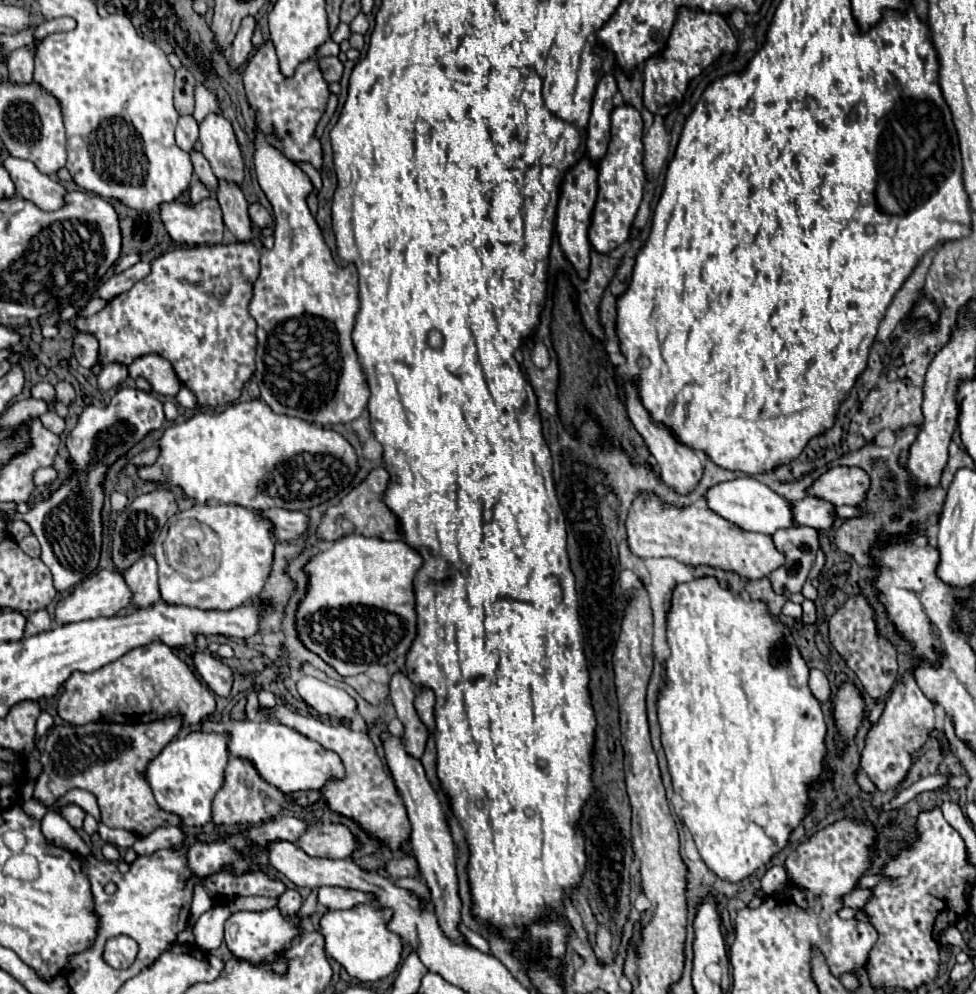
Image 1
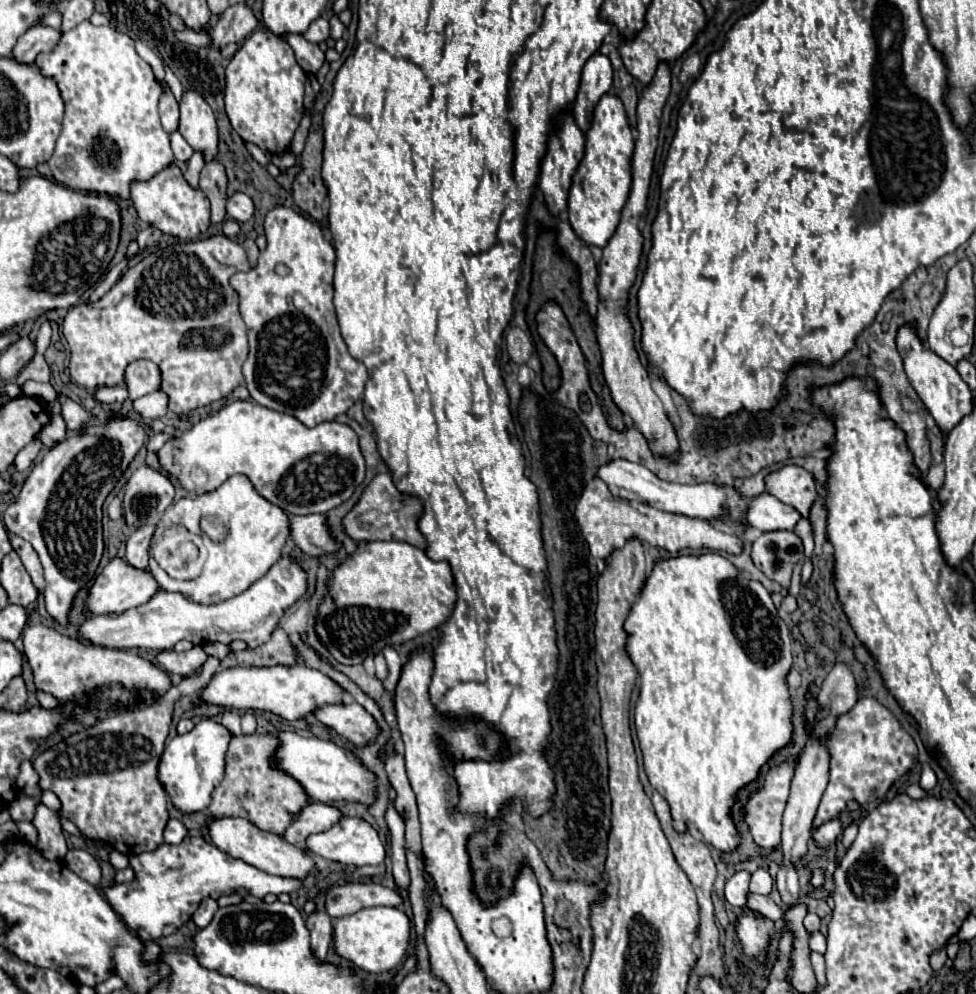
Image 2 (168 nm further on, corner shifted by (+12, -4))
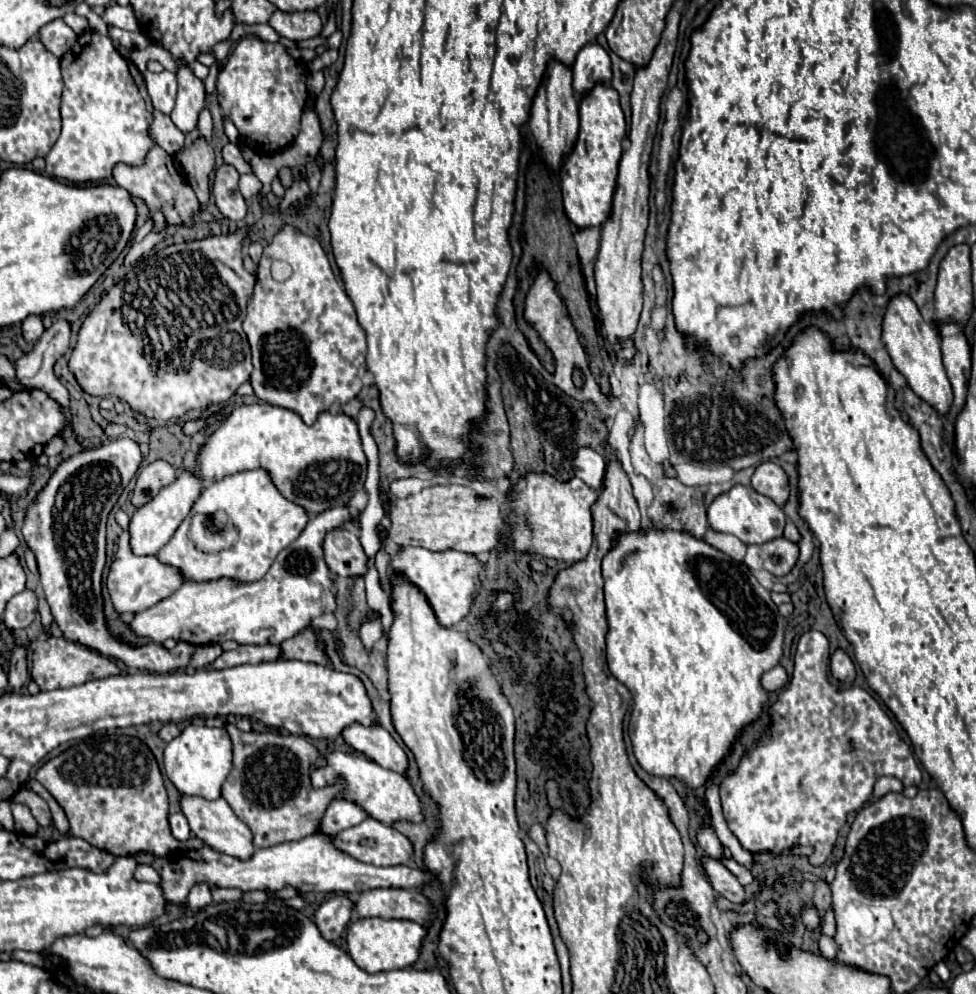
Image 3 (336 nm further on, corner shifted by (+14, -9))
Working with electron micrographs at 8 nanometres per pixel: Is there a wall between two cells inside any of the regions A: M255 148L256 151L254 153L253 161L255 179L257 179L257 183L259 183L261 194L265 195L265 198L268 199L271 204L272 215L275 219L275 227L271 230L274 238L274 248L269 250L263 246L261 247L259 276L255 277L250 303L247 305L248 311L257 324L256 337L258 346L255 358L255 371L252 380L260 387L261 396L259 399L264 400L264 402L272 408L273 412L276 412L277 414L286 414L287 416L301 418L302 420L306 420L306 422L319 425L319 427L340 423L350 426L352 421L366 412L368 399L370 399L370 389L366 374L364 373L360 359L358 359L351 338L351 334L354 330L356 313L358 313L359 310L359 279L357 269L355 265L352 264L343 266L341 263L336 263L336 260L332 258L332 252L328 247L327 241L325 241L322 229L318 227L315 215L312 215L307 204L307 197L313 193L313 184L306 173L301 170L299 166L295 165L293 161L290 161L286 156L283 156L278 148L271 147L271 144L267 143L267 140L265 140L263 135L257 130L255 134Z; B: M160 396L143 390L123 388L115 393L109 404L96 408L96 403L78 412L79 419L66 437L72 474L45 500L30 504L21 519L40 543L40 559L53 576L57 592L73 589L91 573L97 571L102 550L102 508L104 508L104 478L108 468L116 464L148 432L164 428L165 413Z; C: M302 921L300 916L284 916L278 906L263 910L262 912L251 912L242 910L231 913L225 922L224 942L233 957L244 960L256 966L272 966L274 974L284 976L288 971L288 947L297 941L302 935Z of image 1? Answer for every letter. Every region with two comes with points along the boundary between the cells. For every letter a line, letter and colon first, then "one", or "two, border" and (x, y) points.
A: one
B: one
C: one

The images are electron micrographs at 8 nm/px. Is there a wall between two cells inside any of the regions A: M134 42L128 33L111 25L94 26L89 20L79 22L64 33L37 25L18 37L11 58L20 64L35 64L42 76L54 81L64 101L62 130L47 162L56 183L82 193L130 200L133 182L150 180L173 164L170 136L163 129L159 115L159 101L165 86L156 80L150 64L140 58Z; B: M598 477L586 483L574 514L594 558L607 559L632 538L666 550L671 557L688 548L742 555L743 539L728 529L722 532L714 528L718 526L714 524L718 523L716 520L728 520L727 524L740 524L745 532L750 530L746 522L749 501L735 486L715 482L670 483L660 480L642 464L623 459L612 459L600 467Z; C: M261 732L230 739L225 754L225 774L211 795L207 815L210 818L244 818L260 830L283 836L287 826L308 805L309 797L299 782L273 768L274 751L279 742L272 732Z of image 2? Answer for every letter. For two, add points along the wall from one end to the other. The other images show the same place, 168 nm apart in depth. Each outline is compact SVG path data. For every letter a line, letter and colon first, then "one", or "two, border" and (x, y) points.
A: two, border (61, 33), (56, 45), (49, 51), (42, 51), (34, 59), (33, 63)
B: two, border (598, 478), (613, 493), (625, 499), (642, 501), (664, 511), (681, 513), (714, 522)
C: one

